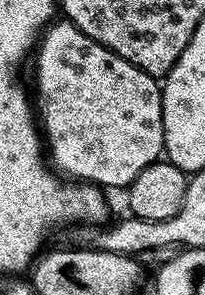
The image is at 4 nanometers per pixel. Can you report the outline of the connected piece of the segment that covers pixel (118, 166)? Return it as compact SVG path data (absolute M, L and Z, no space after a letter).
M59 21L42 31L33 54L33 94L37 99L37 118L49 151L50 165L71 180L89 182L100 188L126 188L149 164L160 161L164 153L163 91L160 83L153 76L141 72L141 68L129 64L129 60L85 36L85 32L78 30L72 22Z

